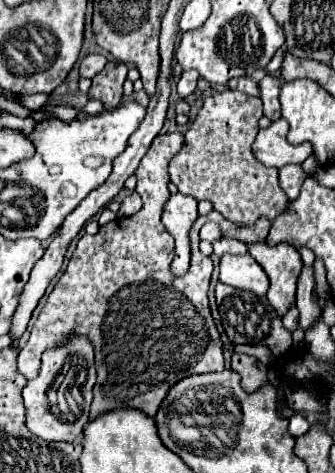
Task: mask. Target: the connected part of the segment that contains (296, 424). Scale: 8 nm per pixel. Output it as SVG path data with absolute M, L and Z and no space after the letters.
M294 412L294 416L292 416L288 422L290 422L290 424L288 424L288 430L290 430L290 434L292 434L294 438L305 434L310 427L309 422L300 412Z

